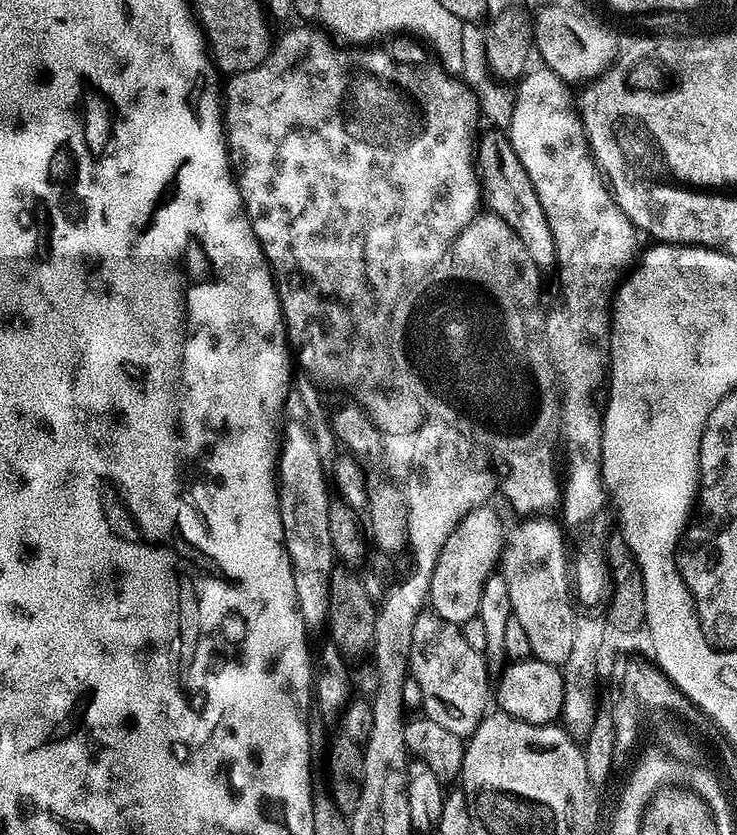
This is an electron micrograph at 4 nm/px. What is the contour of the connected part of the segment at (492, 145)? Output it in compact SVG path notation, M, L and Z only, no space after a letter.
M492 134L485 138L480 152L478 148L478 175L482 196L487 206L489 204L490 212L502 218L502 222L522 238L522 246L526 246L541 273L551 273L556 266L554 234L550 234L550 222L546 222L542 202L538 202L538 194L534 194L534 182L530 182L530 174L526 174L526 166L522 166L518 154L514 154L507 135Z

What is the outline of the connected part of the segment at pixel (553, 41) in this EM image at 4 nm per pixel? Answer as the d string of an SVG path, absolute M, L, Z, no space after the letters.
M542 7L534 16L534 48L540 51L543 67L548 68L569 85L591 82L611 68L618 55L616 36L608 28L587 20L587 15Z

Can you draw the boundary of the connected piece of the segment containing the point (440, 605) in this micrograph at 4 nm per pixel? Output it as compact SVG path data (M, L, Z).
M492 506L470 510L470 514L454 526L454 534L446 538L446 546L442 546L442 554L438 554L428 591L431 611L437 612L446 622L461 626L470 622L470 618L479 616L482 586L486 586L488 579L497 571L505 539L506 527Z

